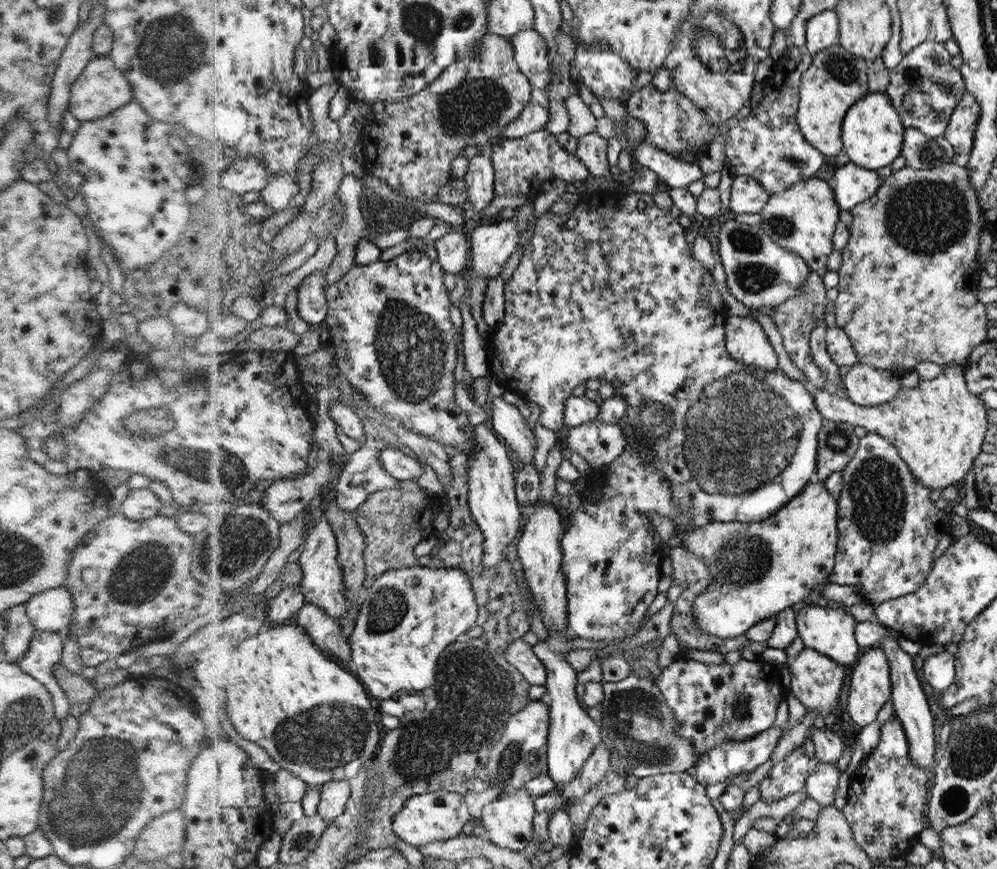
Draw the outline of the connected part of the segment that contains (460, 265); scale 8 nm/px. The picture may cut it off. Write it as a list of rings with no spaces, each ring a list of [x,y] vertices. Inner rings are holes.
[[[458,229],[446,234],[433,245],[439,252],[439,262],[448,273],[459,275],[466,272],[471,244],[466,240],[464,232]]]

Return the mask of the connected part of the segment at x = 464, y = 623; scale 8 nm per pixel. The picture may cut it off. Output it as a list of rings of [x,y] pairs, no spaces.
[[[416,566],[402,568],[398,570],[391,570],[384,576],[377,580],[372,588],[366,590],[364,604],[361,606],[361,614],[356,622],[356,628],[352,631],[350,636],[351,645],[353,646],[353,671],[358,678],[360,678],[366,687],[369,688],[370,693],[374,696],[378,702],[388,701],[391,698],[396,699],[401,694],[412,695],[414,693],[420,693],[424,690],[430,689],[438,680],[438,667],[441,661],[441,656],[444,651],[452,646],[454,643],[458,642],[460,639],[458,636],[460,634],[464,635],[466,630],[470,630],[474,624],[476,624],[476,616],[479,614],[479,606],[476,606],[476,600],[474,600],[474,591],[468,576],[466,576],[465,571],[460,572],[459,568],[456,567],[444,567],[444,568],[434,568],[432,566]]]

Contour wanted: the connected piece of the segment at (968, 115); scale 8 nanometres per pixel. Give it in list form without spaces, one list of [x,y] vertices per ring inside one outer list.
[[[966,92],[956,105],[944,136],[955,150],[955,154],[969,154],[976,142],[977,122],[981,116],[981,103],[973,94]]]

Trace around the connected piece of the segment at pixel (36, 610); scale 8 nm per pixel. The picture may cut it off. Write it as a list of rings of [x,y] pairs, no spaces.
[[[65,585],[35,594],[25,602],[28,620],[36,631],[64,633],[73,620],[72,593]]]

